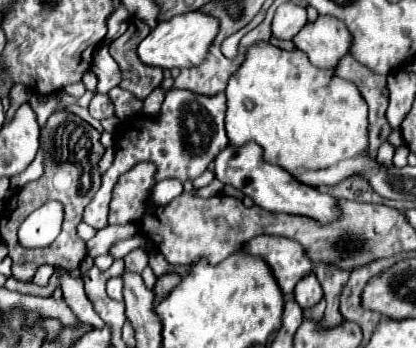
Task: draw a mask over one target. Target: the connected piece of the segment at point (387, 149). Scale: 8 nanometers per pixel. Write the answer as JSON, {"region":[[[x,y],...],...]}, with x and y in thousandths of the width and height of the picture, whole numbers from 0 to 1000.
{"region":[[[935,408],[916,414],[911,443],[906,443],[911,471],[916,471],[916,477],[925,477],[925,483],[940,483],[940,477],[945,477],[945,443],[950,443],[950,425],[945,425]]]}

